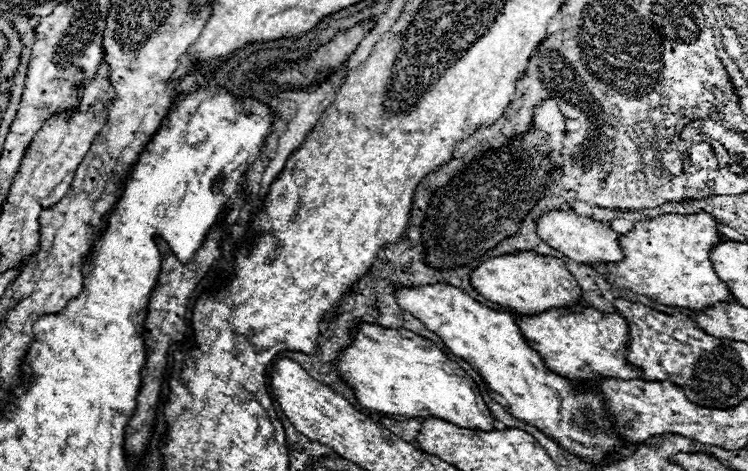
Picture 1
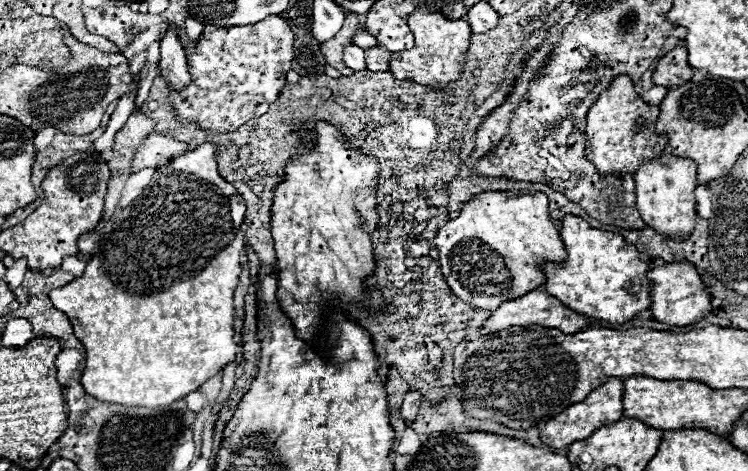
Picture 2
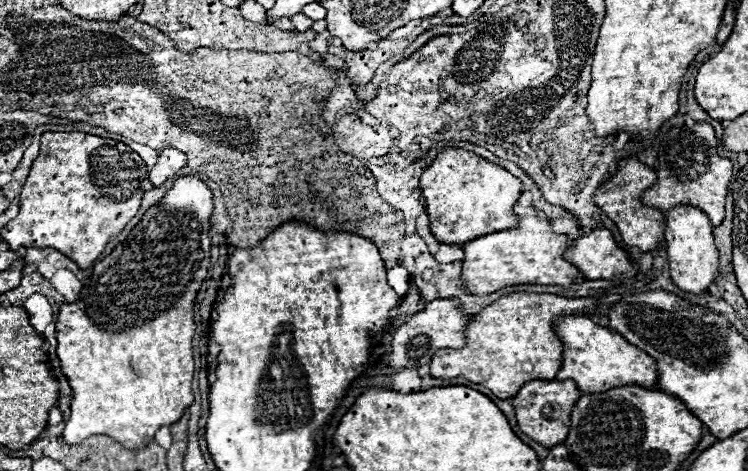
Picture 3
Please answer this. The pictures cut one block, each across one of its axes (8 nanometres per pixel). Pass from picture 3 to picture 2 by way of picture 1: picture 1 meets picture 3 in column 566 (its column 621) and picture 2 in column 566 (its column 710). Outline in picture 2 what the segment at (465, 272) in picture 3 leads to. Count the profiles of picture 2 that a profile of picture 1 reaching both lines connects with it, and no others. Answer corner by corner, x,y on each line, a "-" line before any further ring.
572,214
562,218
560,236
566,246
568,260
562,266
544,264
544,272
548,276
544,290
548,294
588,318
606,320
612,324
630,322
642,310
650,308
650,266
640,260
640,252
634,244
628,244
620,234
592,228
586,220

